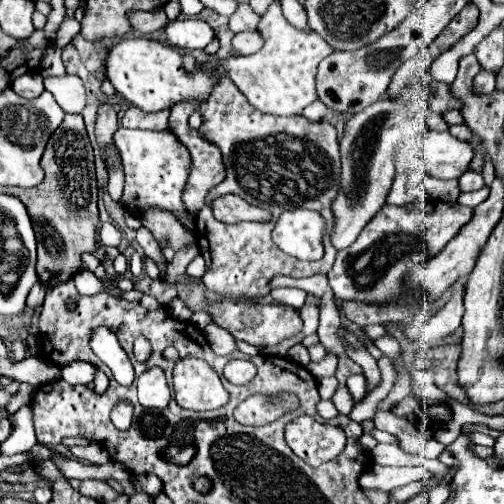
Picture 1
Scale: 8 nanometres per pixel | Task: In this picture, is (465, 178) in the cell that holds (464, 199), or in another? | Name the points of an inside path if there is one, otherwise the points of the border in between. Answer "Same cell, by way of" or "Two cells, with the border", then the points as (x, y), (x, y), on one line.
Two cells, with the border (461, 192), (477, 191), (485, 186)

